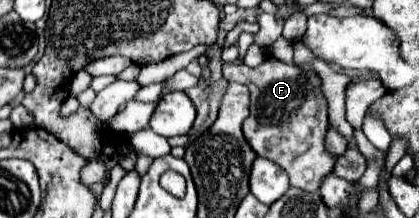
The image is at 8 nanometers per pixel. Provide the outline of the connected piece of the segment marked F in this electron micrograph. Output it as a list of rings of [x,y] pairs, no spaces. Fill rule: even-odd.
[[[268,57],[256,69],[250,69],[246,65],[228,63],[222,67],[222,73],[224,73],[224,79],[244,83],[250,89],[250,95],[252,95],[250,115],[246,117],[246,121],[242,125],[244,137],[250,143],[250,147],[260,157],[266,157],[266,159],[278,163],[288,173],[292,187],[298,187],[304,191],[318,191],[322,177],[328,175],[334,167],[334,157],[330,153],[326,153],[326,149],[324,149],[324,133],[328,127],[328,111],[326,111],[328,107],[326,107],[326,99],[322,97],[322,91],[320,91],[320,79],[316,75],[304,75],[298,67],[286,65],[274,57]]]

